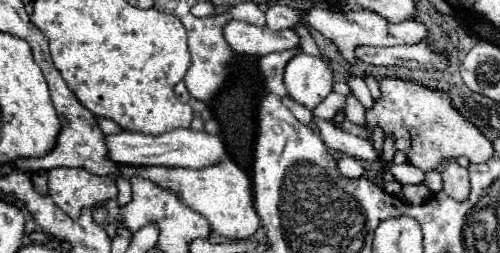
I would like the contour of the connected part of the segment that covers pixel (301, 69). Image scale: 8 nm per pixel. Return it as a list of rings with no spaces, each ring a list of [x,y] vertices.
[[[300,52],[288,62],[284,84],[292,100],[308,110],[314,110],[332,92],[334,74],[324,58]]]

